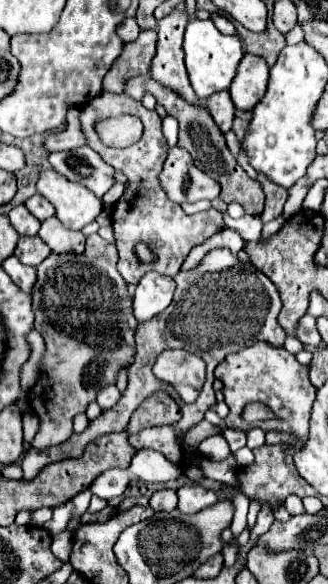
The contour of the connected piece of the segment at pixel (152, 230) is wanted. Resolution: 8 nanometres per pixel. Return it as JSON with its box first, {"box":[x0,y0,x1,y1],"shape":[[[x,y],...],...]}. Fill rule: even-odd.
{"box":[80,93,224,283],"shape":[[[102,93],[100,97],[96,97],[92,103],[88,103],[82,111],[80,111],[80,121],[84,125],[84,133],[88,133],[88,145],[112,167],[116,167],[120,173],[124,173],[128,177],[128,185],[132,187],[128,191],[132,191],[132,199],[124,199],[120,201],[118,209],[112,215],[112,227],[114,227],[114,237],[116,237],[116,249],[120,255],[118,261],[118,271],[124,277],[126,283],[138,283],[148,271],[158,271],[162,275],[170,275],[174,277],[184,259],[188,257],[190,249],[204,243],[206,239],[210,239],[214,233],[224,229],[222,223],[222,213],[216,209],[208,209],[196,215],[186,215],[180,205],[172,203],[166,193],[160,187],[158,181],[158,173],[162,169],[162,163],[168,157],[168,145],[166,139],[162,135],[162,119],[158,117],[156,111],[148,111],[140,101],[134,101],[132,97],[124,94]],[[113,114],[131,114],[139,116],[143,124],[143,134],[140,141],[136,145],[130,145],[126,149],[116,149],[116,147],[106,147],[98,135],[96,135],[96,121],[104,119],[108,115]],[[136,243],[146,243],[150,247],[150,251],[158,257],[152,263],[140,263],[140,259],[136,257]]]}

